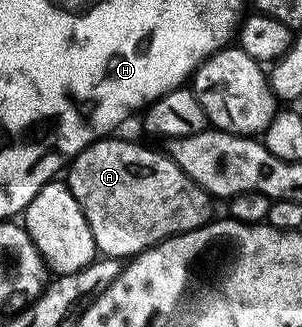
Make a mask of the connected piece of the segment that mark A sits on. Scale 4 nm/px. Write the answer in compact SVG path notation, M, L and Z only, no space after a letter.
M105 137L91 143L72 160L66 171L68 188L74 193L90 225L96 250L101 256L127 261L147 247L153 247L163 239L169 239L171 235L193 231L195 227L202 227L213 218L213 200L210 195L166 154L116 138Z

